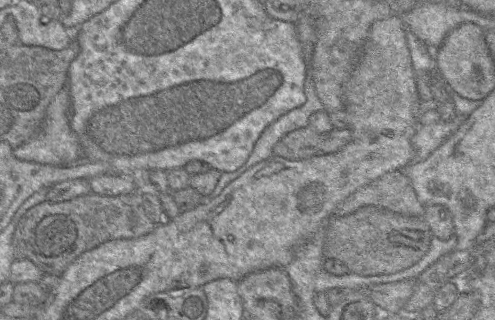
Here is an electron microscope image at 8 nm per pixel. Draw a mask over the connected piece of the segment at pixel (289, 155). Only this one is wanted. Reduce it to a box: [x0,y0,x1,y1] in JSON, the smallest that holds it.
[273,126,323,160]

